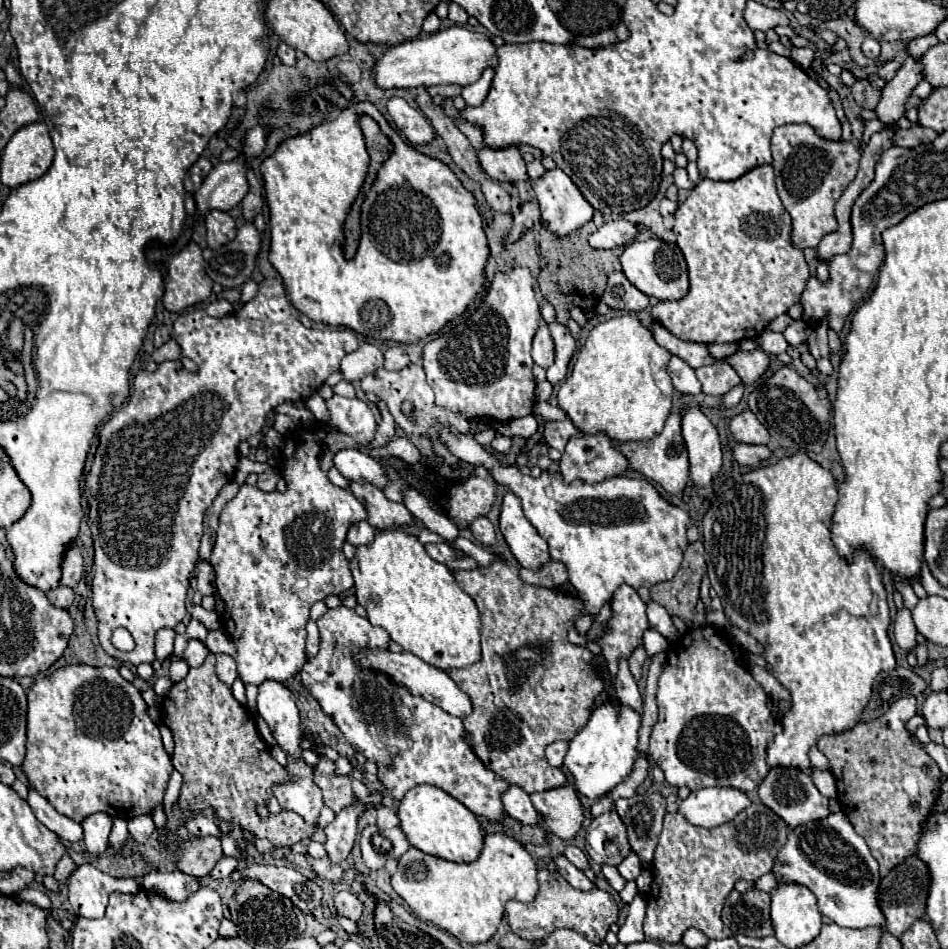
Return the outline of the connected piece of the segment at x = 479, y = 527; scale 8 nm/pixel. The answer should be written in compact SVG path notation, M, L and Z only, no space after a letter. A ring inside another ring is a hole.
M477 517L473 523L471 523L471 533L475 537L477 543L481 545L495 545L495 529L491 525L491 521L487 517Z

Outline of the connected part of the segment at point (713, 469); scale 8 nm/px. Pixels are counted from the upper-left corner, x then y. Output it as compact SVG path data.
M701 409L683 413L683 439L689 451L689 471L695 487L707 487L721 471L721 441Z

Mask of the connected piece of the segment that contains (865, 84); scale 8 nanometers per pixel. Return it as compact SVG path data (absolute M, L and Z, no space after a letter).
M859 79L851 87L851 95L853 95L853 99L855 99L855 103L859 107L863 107L863 109L875 109L877 107L877 101L881 97L881 91L873 89L867 79Z

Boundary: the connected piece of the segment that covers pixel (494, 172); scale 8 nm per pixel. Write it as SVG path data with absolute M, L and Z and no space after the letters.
M483 147L477 153L477 157L483 171L491 179L497 179L503 183L519 183L527 179L525 161L517 147L507 147L507 149L497 149L497 151Z

